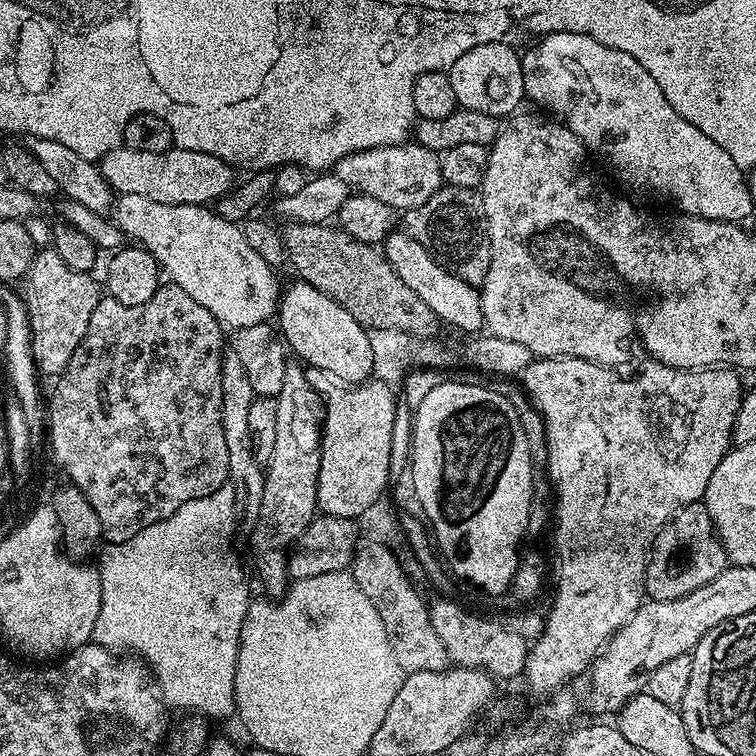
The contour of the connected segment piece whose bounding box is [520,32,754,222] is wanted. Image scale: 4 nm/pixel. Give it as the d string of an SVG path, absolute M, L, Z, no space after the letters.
M551 32L533 44L536 45L520 57L525 97L541 104L545 113L564 123L593 157L601 156L612 167L613 174L626 187L636 192L653 192L669 200L677 213L701 216L703 220L744 222L751 214L754 201L748 193L748 181L734 158L730 158L718 142L706 138L698 126L686 122L686 118L666 102L662 86L658 86L630 54L602 46L602 42L581 32Z

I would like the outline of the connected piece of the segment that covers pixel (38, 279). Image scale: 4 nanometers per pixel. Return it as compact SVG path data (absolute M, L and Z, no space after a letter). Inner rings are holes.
M51 246L41 247L32 257L27 275L22 280L22 299L28 310L34 362L41 377L63 376L70 358L74 358L74 350L78 350L82 338L86 338L94 306L98 306L102 299L101 285L99 288L92 278L89 273L70 270L70 266L62 262L62 258Z

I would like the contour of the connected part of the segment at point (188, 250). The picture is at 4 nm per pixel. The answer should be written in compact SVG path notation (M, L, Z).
M121 193L113 205L112 220L126 237L147 249L165 275L214 314L221 325L235 330L264 324L275 317L282 296L282 286L280 288L275 277L275 269L251 249L243 229L237 223L226 220L207 205L158 203L142 198L140 194Z

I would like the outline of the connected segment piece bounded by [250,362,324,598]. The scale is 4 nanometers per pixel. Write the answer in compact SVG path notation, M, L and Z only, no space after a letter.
M290 362L286 366L286 374L282 377L282 390L274 399L278 406L278 439L274 445L274 458L270 458L264 474L262 506L250 531L252 531L252 560L256 563L256 576L264 583L269 597L279 598L284 595L290 580L288 551L296 543L296 539L308 529L311 520L315 520L318 515L316 499L320 469L320 438L324 426L324 399L316 393L314 386L310 386L305 365L300 362Z

